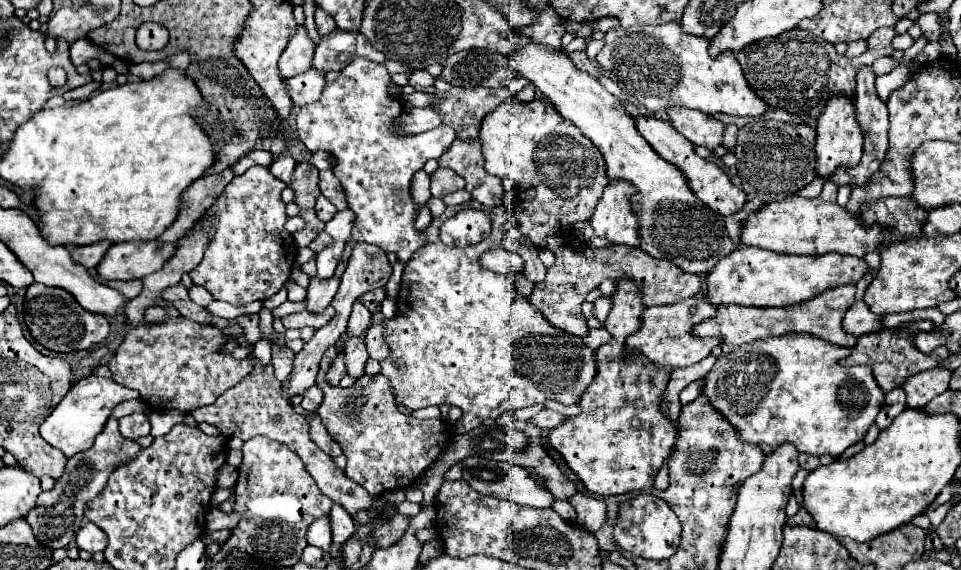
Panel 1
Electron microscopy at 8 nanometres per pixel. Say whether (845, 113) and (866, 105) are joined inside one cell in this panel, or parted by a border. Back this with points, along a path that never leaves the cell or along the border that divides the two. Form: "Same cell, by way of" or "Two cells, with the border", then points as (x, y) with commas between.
Two cells, with the border (831, 180), (831, 177), (836, 172), (841, 171), (842, 168), (855, 168), (863, 154), (863, 134), (860, 134), (859, 123), (856, 120), (855, 101)

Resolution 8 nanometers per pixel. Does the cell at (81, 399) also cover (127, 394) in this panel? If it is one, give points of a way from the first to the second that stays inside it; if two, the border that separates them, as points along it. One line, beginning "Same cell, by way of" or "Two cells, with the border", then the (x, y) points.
Same cell, by way of (101, 399)

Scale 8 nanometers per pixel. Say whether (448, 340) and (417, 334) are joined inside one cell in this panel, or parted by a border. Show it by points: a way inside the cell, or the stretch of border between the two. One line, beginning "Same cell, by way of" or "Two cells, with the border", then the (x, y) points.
Same cell, by way of (440, 331)

